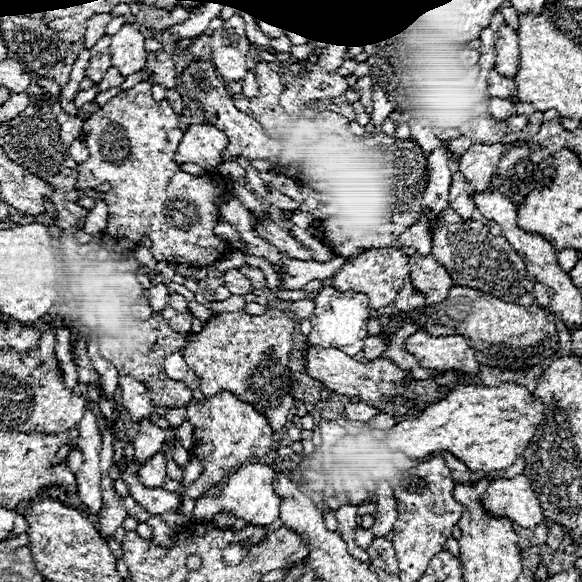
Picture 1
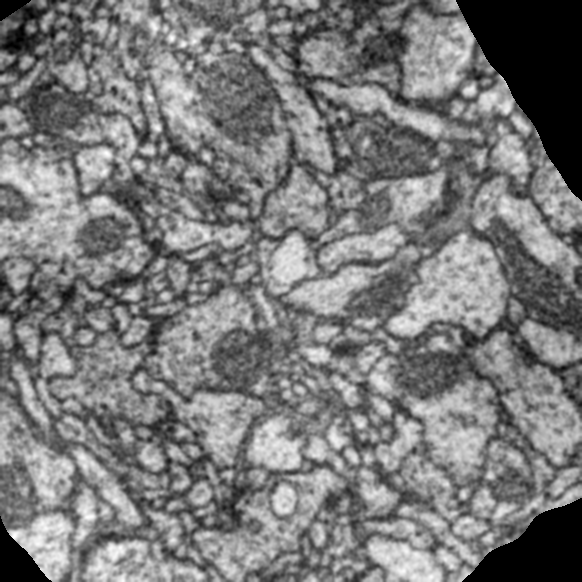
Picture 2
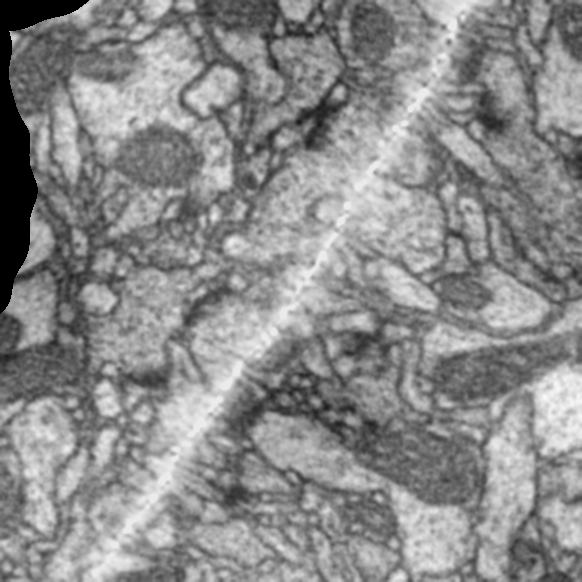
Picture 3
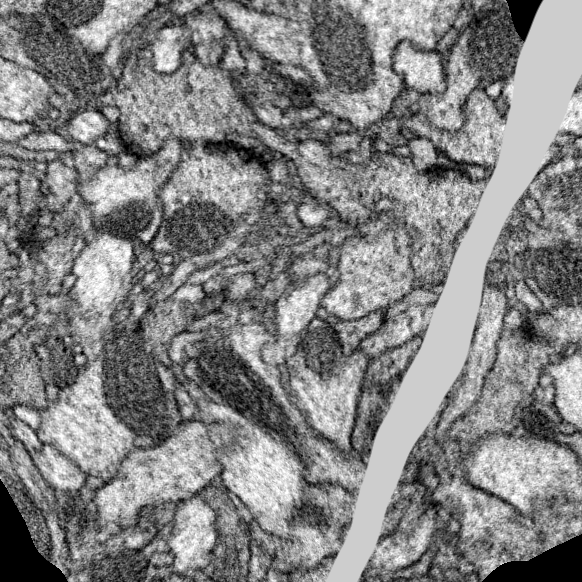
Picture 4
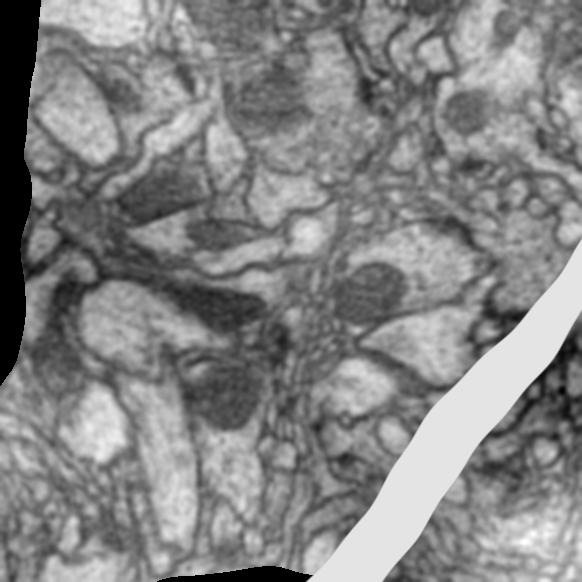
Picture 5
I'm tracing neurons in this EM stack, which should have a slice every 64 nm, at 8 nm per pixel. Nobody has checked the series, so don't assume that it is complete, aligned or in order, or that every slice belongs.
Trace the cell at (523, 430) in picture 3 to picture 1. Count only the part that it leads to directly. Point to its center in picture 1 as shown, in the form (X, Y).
(490, 559)

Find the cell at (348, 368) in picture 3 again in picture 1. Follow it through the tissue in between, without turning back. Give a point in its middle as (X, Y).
(360, 413)

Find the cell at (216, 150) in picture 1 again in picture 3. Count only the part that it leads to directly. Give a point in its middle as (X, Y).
(218, 87)

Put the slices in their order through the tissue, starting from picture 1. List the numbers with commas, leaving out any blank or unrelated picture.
1, 2, 5, 4, 3

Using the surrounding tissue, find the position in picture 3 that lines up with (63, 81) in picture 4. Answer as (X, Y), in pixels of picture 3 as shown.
(52, 384)

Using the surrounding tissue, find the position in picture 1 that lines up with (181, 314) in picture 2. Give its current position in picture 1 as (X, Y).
(231, 315)

